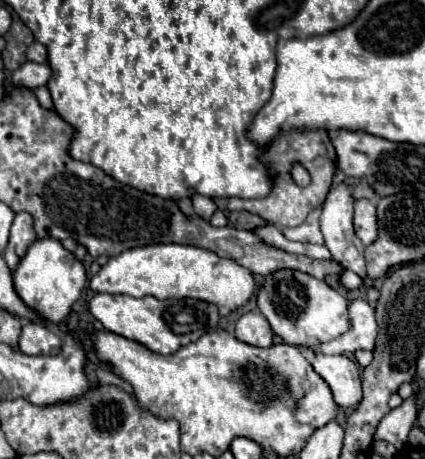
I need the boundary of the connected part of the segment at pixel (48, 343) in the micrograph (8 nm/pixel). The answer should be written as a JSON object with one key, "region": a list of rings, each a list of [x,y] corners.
{"region":[[[26,323],[20,337],[20,351],[26,355],[58,355],[62,337],[46,325]]]}

